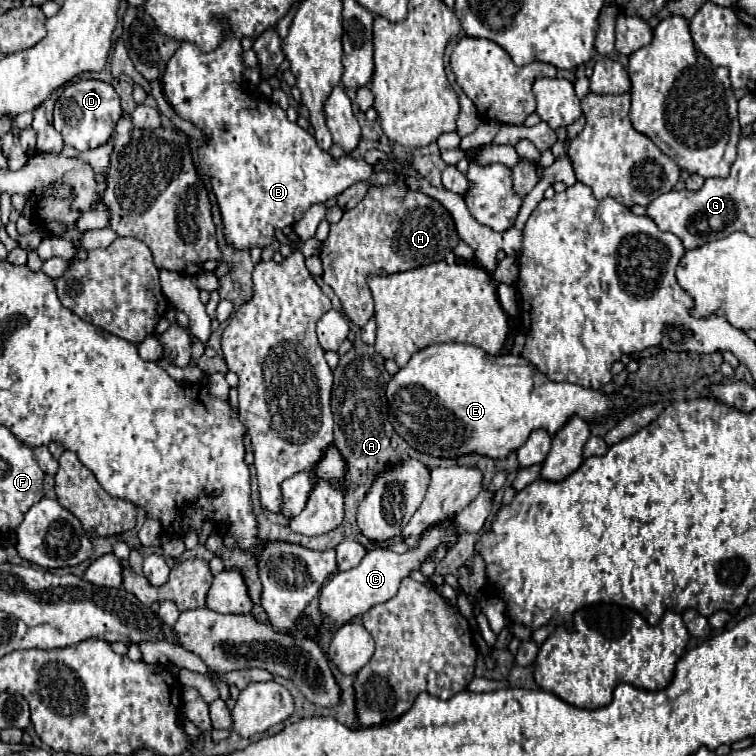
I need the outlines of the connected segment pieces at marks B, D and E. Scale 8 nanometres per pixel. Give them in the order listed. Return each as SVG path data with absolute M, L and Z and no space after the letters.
M225 37L223 43L211 51L201 53L193 43L183 43L179 51L171 57L167 63L167 71L161 77L163 93L171 107L187 121L197 125L209 135L209 143L201 151L201 171L211 177L213 193L217 197L223 225L225 225L225 237L227 241L237 249L253 249L253 247L267 247L275 237L275 229L291 227L295 225L303 213L315 205L317 201L327 201L331 197L337 197L347 187L365 181L373 187L383 185L405 185L405 177L401 173L393 173L387 169L375 169L363 159L353 159L351 155L339 157L339 163L323 149L319 149L315 137L301 129L297 123L291 123L285 115L285 111L267 99L255 99L241 91L243 83L243 63L241 63L241 41L237 37Z
M85 79L77 81L65 87L61 97L55 103L55 119L53 127L57 133L61 133L63 143L71 145L79 151L83 149L95 149L99 145L105 145L115 129L115 123L123 115L121 105L119 105L119 95L109 83L95 81L95 79Z
M435 343L413 353L411 361L399 369L385 391L393 429L417 451L435 457L459 457L465 453L481 453L503 459L509 451L519 449L531 431L547 429L555 435L573 415L585 421L603 421L611 407L625 407L627 399L619 395L603 395L575 383L553 383L537 371L527 359L515 355L487 355L475 345Z

